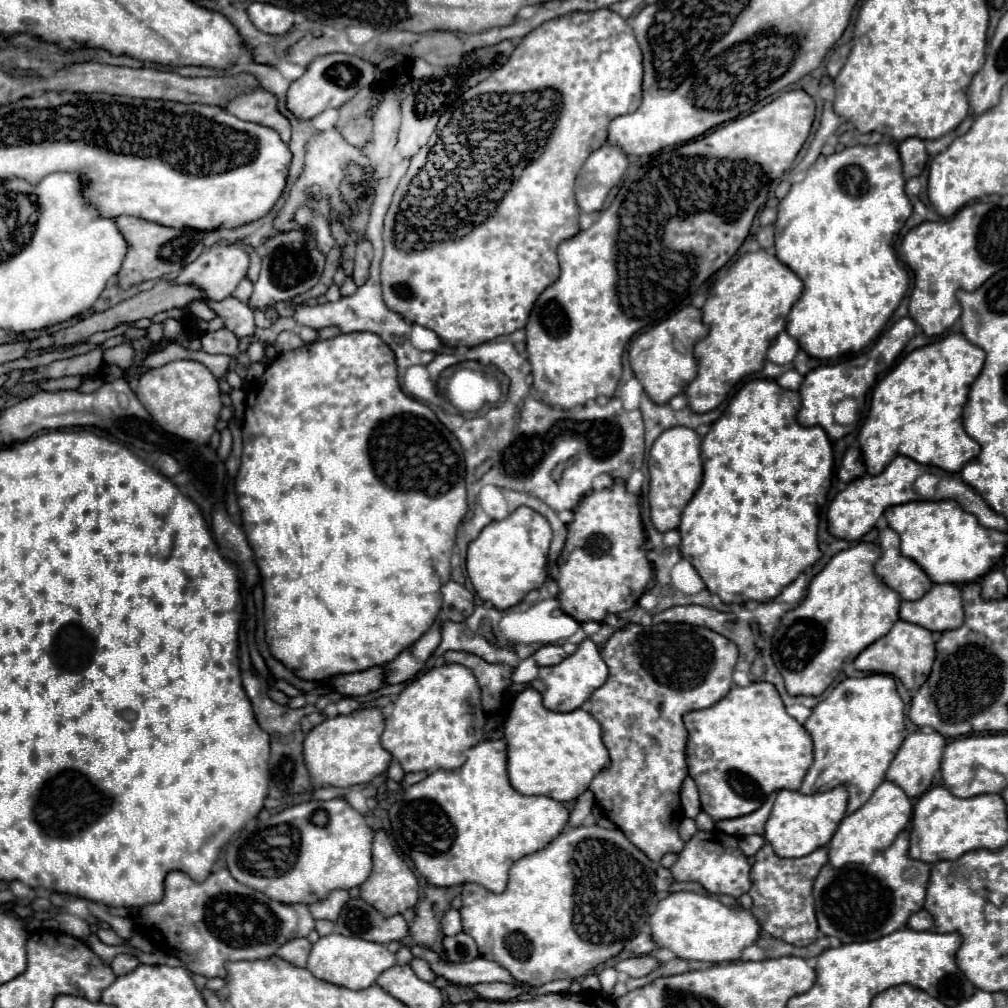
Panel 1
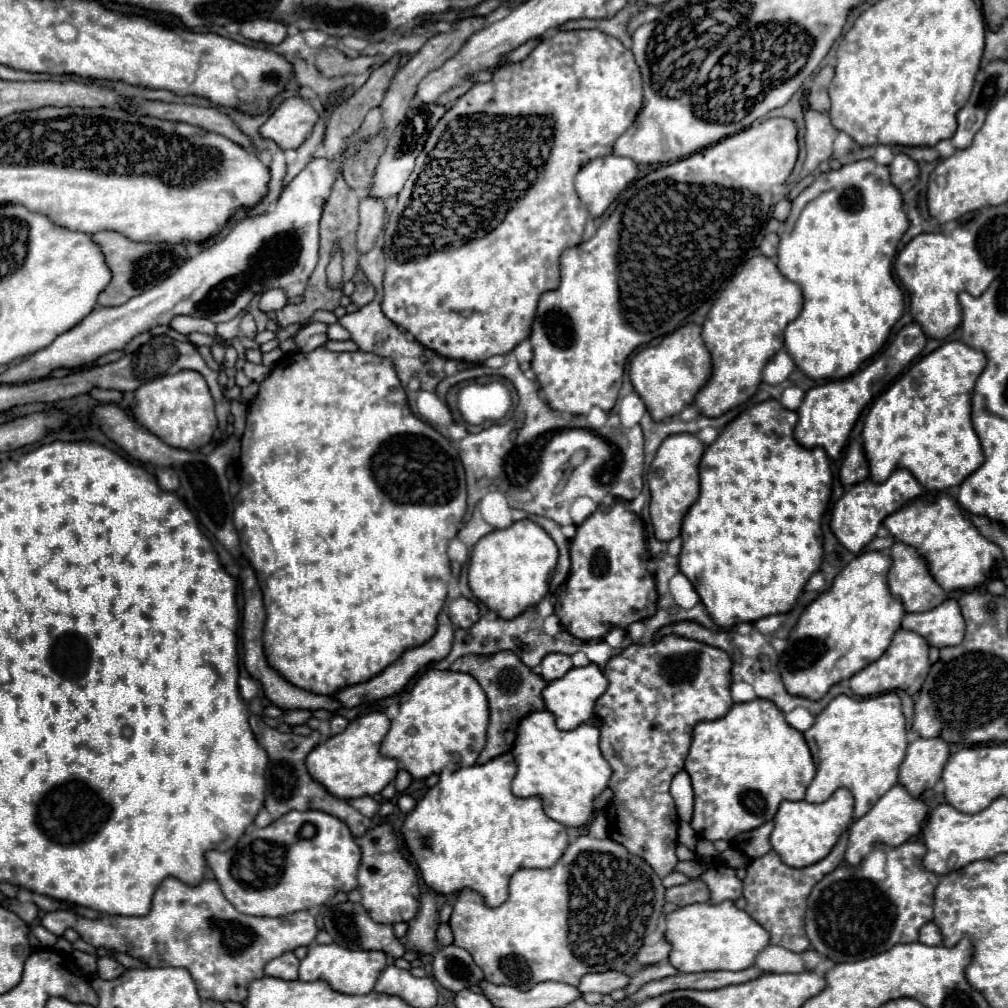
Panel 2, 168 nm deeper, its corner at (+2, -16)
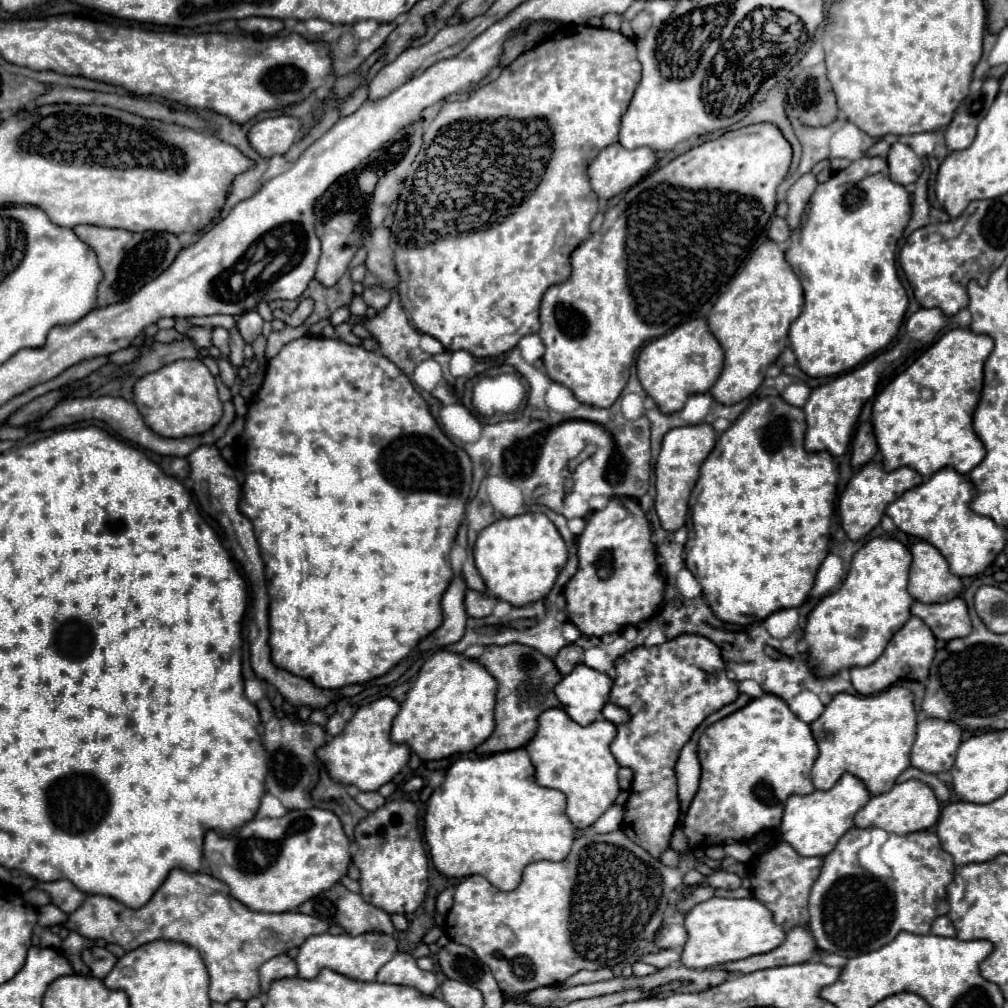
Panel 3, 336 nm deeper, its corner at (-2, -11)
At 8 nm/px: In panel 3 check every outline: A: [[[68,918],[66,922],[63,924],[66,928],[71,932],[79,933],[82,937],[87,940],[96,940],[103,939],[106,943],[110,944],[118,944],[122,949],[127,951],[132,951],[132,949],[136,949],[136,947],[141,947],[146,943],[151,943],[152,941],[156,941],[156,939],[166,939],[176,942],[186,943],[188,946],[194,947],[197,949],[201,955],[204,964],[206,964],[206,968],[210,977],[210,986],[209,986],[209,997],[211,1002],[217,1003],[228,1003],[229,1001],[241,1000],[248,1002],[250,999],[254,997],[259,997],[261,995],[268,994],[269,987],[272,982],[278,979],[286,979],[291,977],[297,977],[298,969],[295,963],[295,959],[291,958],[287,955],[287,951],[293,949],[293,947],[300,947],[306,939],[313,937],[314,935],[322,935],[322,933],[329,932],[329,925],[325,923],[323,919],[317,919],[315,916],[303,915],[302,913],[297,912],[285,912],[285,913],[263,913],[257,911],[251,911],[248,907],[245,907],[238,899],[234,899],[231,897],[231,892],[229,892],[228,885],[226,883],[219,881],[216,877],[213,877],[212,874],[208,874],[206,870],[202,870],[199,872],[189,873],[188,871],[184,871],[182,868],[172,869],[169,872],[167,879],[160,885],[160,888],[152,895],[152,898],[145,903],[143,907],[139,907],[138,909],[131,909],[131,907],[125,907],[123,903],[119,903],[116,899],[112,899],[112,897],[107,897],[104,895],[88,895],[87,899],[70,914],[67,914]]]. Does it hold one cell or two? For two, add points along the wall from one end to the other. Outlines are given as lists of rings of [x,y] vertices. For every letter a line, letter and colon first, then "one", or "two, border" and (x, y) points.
A: two, border (285, 954), (278, 954), (269, 958), (259, 968), (258, 980), (262, 994)

